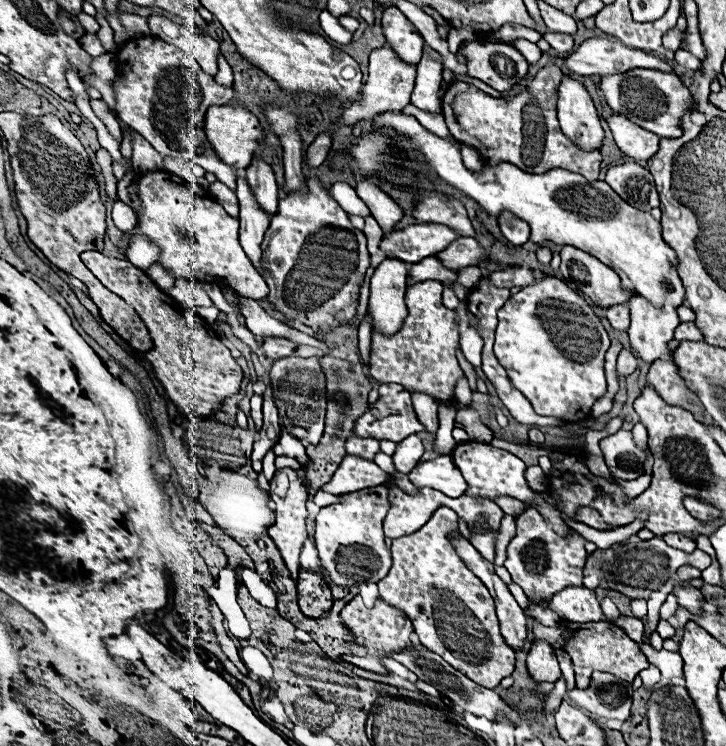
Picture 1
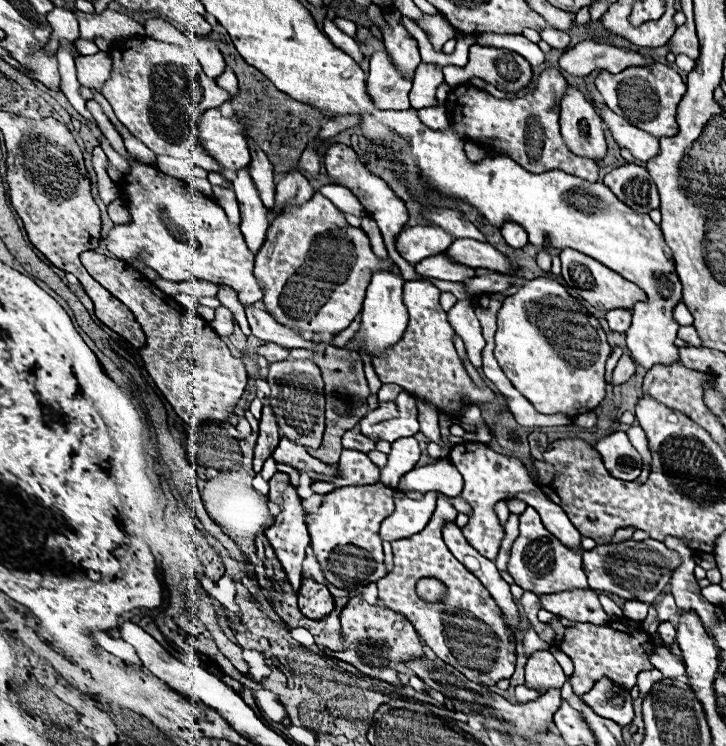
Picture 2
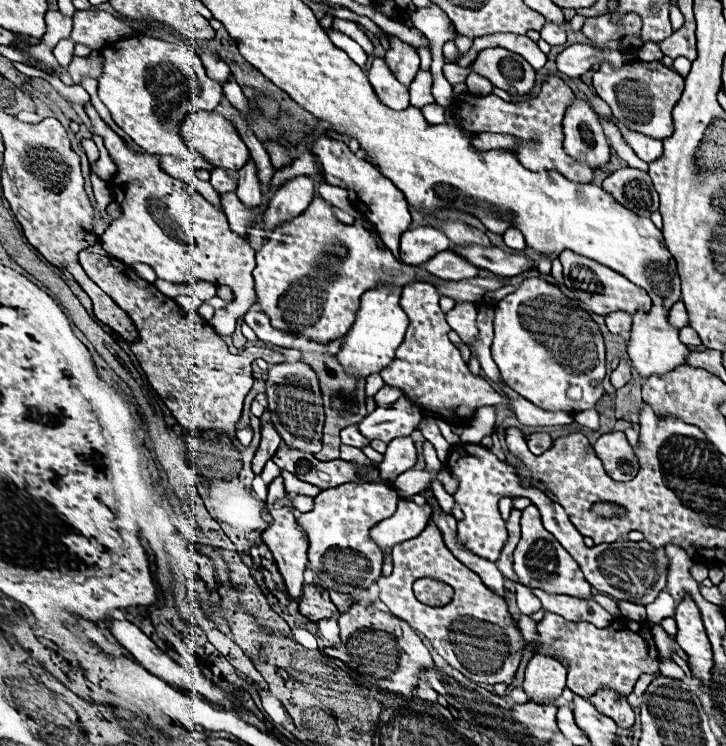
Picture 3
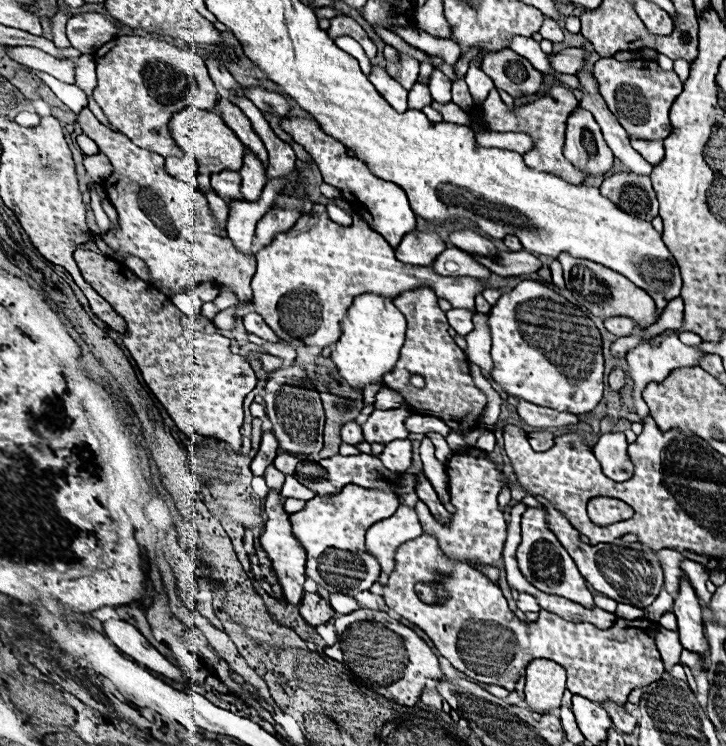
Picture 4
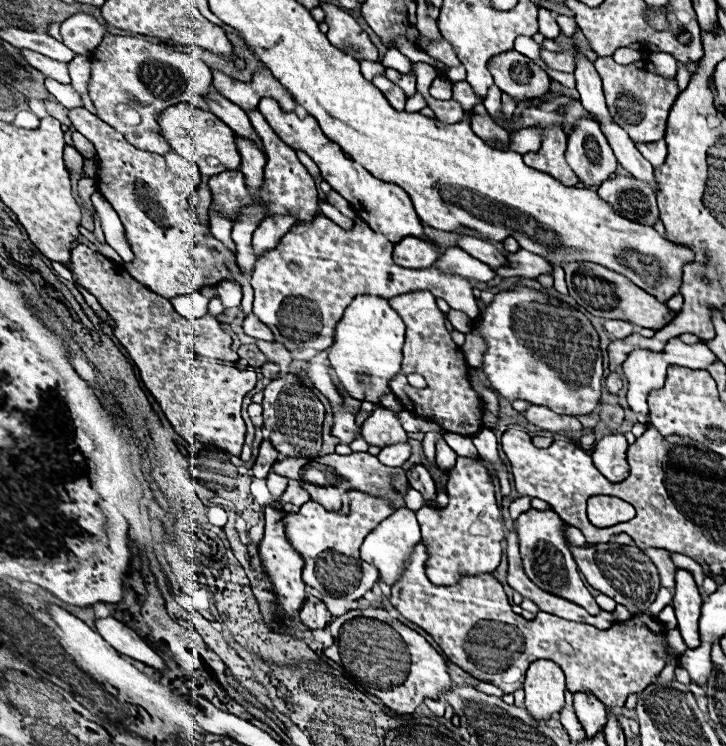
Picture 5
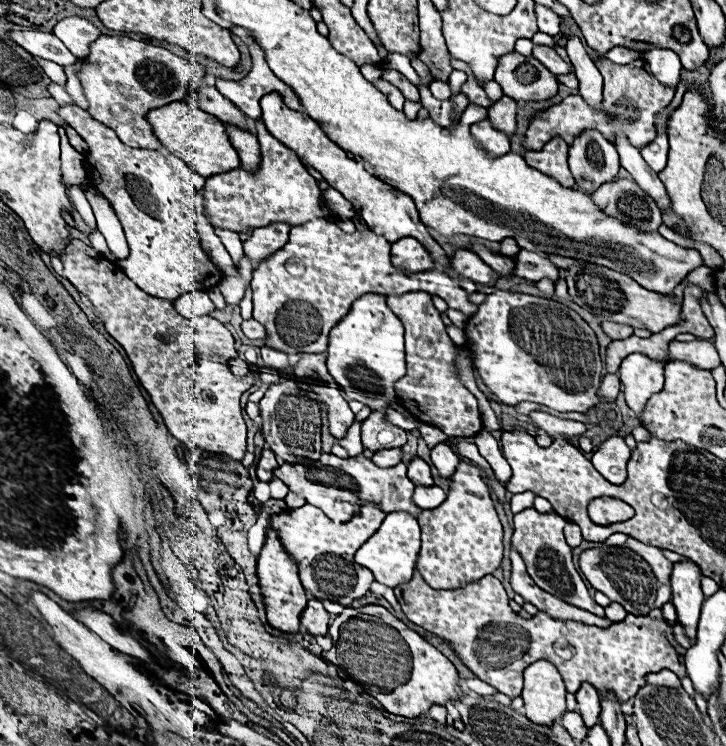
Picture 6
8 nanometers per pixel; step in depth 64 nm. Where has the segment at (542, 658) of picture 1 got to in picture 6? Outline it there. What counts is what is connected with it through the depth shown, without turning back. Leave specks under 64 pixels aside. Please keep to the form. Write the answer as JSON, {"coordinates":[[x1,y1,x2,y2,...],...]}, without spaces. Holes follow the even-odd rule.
{"coordinates":[[538,660,524,670,524,714,534,724,552,726,554,722,560,722,566,712,564,696,566,690,562,676,552,664]]}

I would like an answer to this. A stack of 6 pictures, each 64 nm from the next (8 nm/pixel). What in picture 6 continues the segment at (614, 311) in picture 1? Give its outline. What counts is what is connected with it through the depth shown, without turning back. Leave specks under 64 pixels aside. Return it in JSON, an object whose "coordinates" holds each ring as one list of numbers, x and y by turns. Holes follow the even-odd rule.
{"coordinates":[[602,322,602,330,612,340,624,340,624,338,630,338,632,336,632,330,634,328,628,328,626,324,616,324,616,322]]}

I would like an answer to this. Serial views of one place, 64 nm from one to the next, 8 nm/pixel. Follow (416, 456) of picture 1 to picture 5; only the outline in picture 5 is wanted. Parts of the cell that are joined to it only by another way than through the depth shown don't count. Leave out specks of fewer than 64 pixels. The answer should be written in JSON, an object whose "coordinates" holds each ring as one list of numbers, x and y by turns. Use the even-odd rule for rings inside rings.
{"coordinates":[[394,444,394,446,382,448,380,454,378,454,378,460,384,466,398,468,398,466,402,466,408,460,408,456,410,456,410,446,408,444]]}

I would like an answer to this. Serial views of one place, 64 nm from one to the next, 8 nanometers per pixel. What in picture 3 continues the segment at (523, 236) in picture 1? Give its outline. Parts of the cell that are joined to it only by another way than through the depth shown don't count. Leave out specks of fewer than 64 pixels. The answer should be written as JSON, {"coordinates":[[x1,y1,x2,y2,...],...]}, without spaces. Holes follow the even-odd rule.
{"coordinates":[[510,228,506,234,504,234,504,242,506,246,514,248,514,250,524,250,526,244,524,244,524,238,520,236,520,232,516,232,516,228]]}

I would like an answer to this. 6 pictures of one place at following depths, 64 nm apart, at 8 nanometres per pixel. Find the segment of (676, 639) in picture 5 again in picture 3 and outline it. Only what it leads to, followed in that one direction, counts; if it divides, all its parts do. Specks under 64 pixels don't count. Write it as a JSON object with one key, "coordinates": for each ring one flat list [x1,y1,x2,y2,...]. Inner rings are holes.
{"coordinates":[[658,624,652,628,652,636,654,636,654,642,656,642,660,656,666,660,672,660,672,654,676,654,676,646,678,646,674,636,668,636]]}

